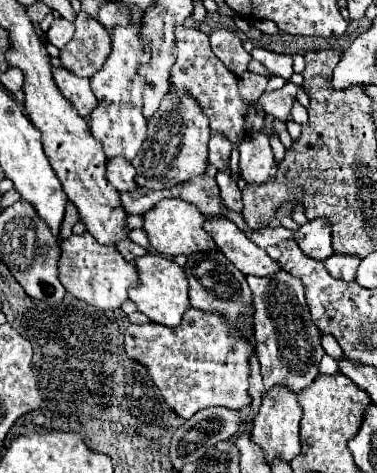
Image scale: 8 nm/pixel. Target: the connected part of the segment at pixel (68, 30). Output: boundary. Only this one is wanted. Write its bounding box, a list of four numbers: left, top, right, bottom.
[46,18,74,48]

